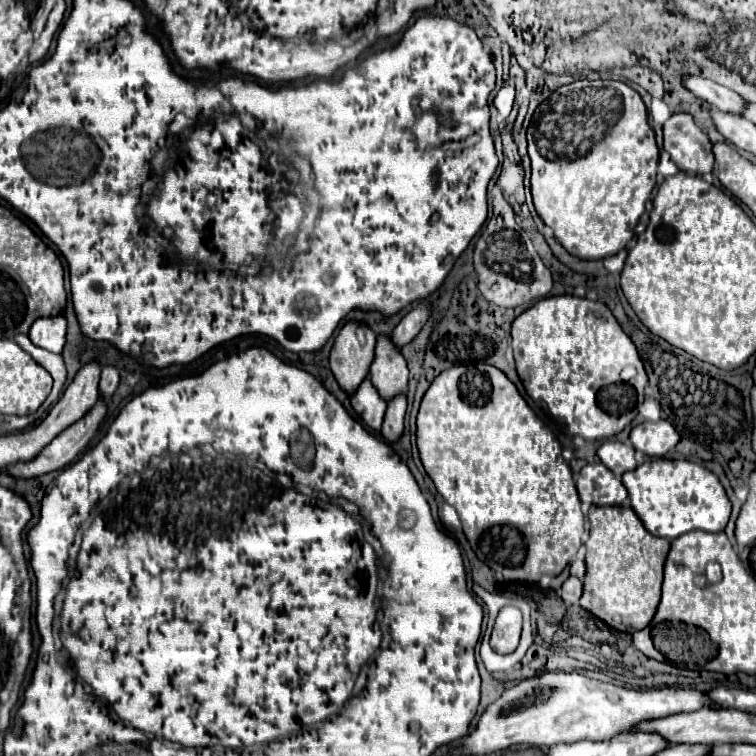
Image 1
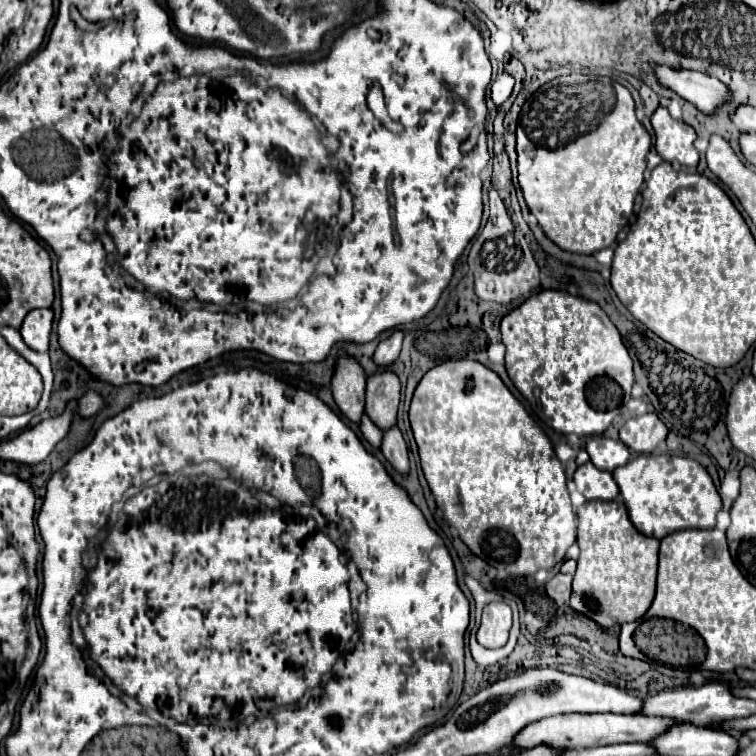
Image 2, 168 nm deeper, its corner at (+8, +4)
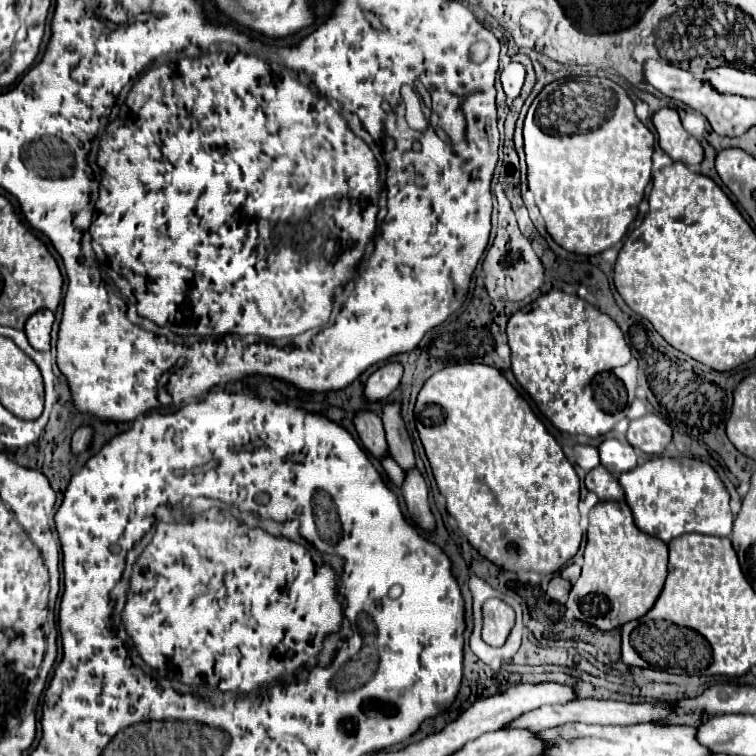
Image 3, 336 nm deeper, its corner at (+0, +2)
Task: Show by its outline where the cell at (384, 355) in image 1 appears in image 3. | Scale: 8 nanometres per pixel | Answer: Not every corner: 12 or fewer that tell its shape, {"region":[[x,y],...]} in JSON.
{"region":[[398,402],[384,404],[382,424],[392,458],[416,464]]}

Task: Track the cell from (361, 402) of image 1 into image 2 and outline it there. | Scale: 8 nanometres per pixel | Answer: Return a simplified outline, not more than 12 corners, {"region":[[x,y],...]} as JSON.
{"region":[[362,418],[360,430],[364,440],[372,448],[380,448],[382,432]]}

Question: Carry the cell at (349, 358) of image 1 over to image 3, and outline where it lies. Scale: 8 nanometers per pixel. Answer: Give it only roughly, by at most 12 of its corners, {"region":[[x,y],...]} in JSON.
{"region":[[358,410],[354,422],[366,450],[388,452],[382,420],[374,410]]}

